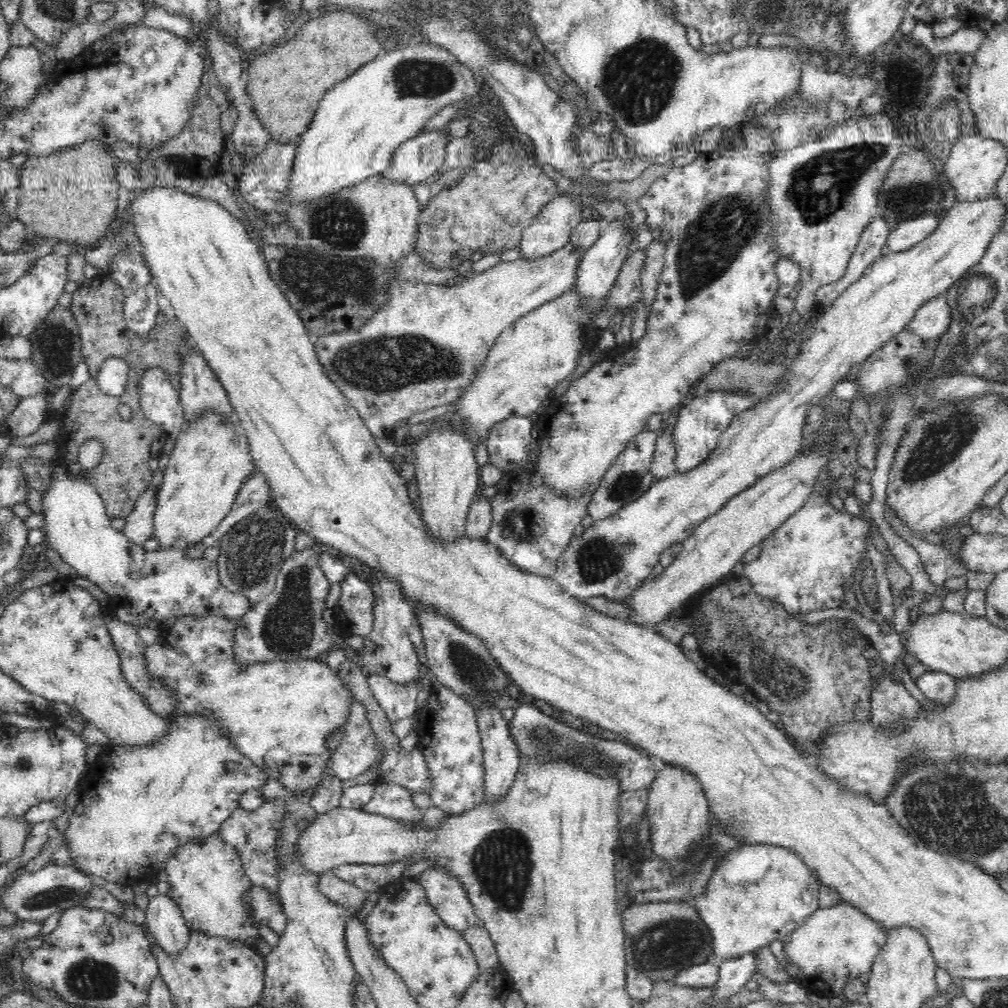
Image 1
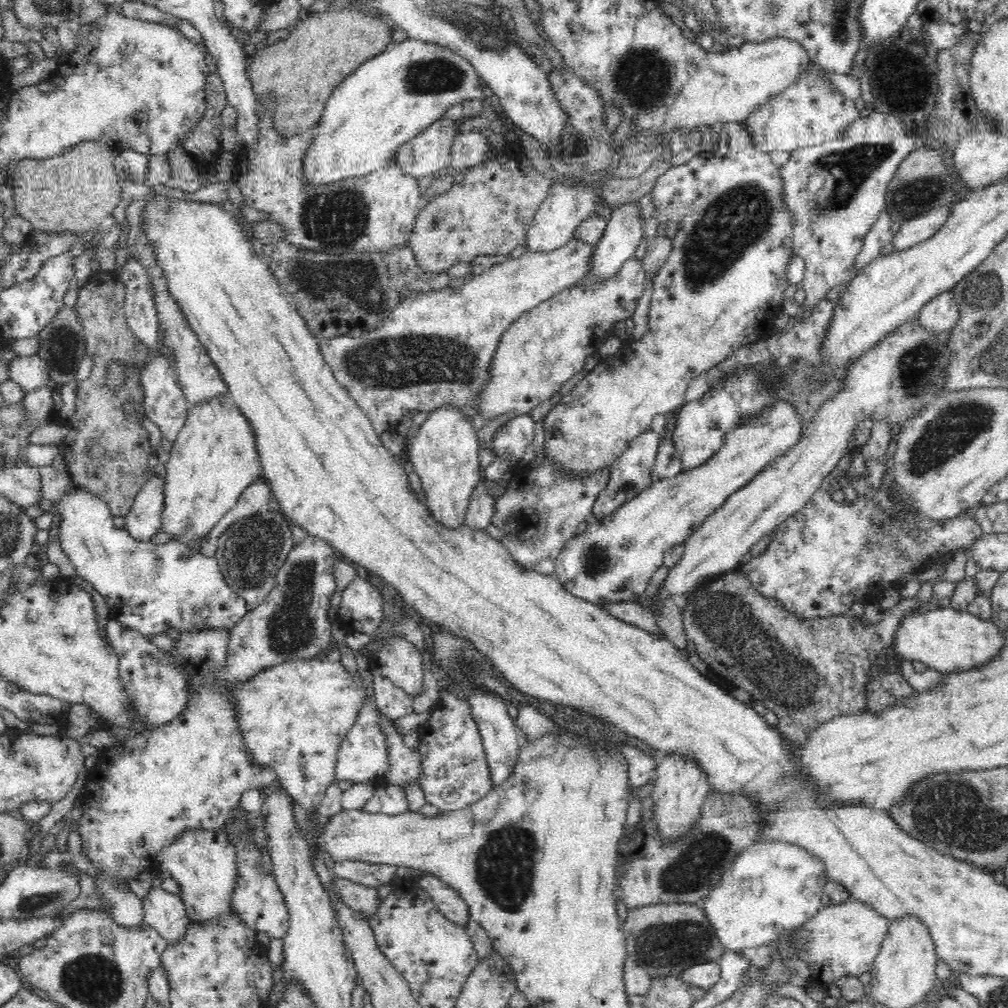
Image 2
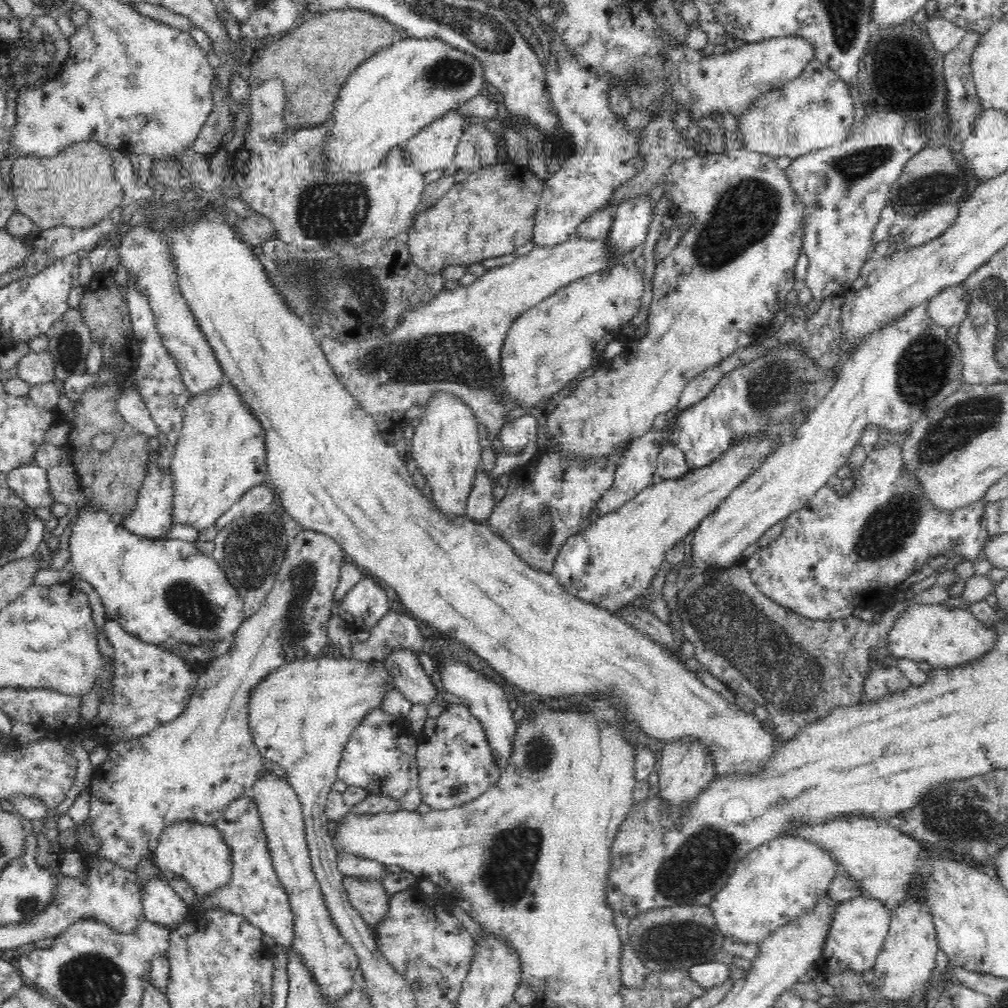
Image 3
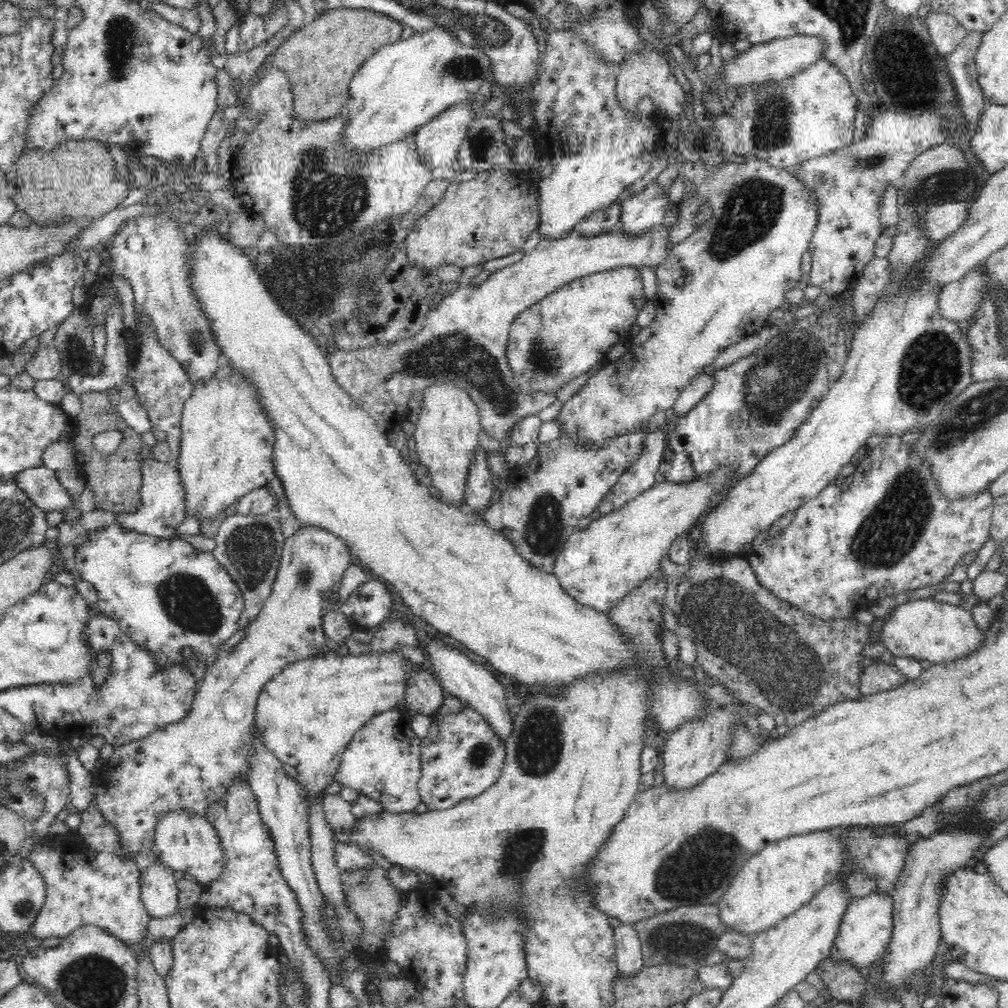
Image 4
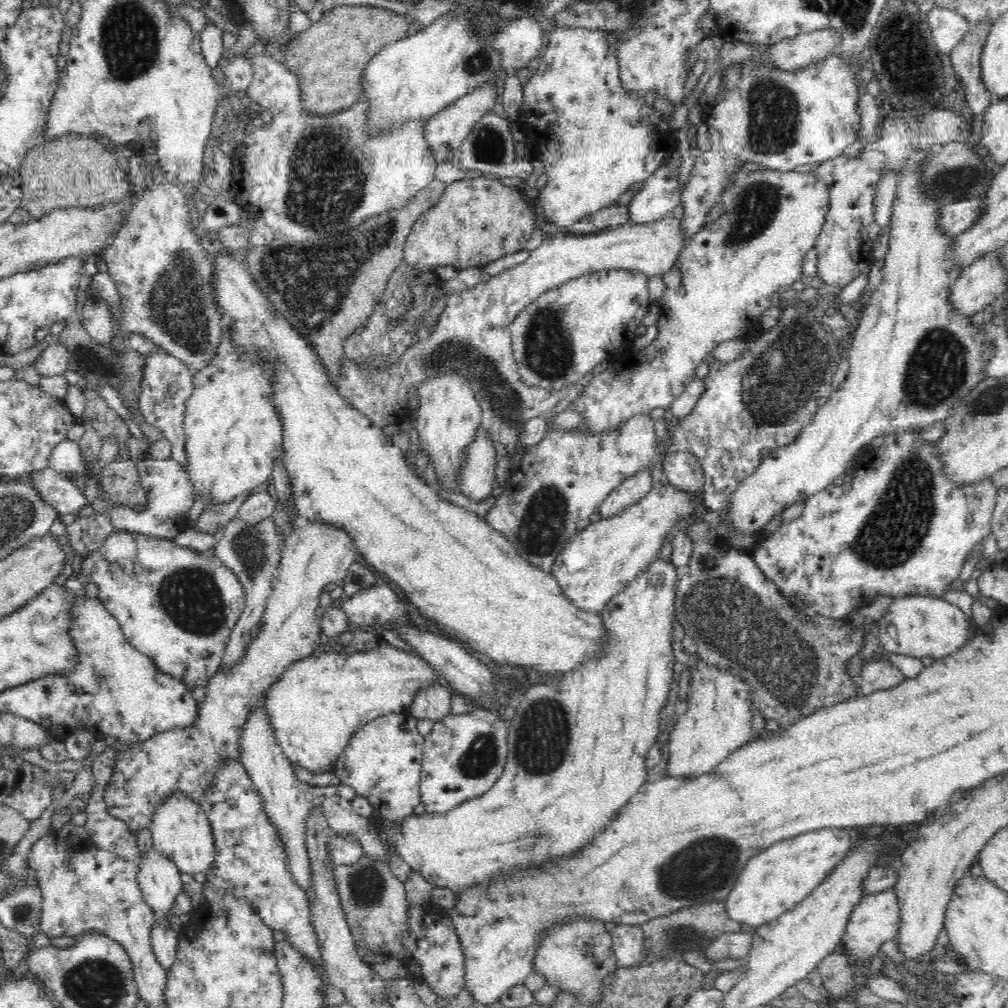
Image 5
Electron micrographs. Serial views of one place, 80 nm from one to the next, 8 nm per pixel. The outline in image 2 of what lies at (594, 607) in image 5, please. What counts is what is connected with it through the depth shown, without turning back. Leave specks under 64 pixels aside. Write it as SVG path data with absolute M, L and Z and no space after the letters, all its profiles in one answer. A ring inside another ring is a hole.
M781 400L776 402L772 408L768 408L766 413L763 413L760 417L755 417L752 421L743 421L742 426L734 428L732 432L729 432L726 436L725 445L722 446L717 453L706 464L697 466L689 471L682 471L678 476L672 478L663 478L659 481L652 483L648 488L642 490L638 496L631 498L628 502L625 502L622 506L619 506L612 514L606 515L604 518L598 519L588 525L588 528L578 536L572 537L564 548L559 552L558 558L555 560L555 569L553 575L555 575L559 582L563 585L563 588L570 592L573 596L582 598L582 600L590 602L591 604L604 607L608 602L610 603L624 603L634 602L637 603L641 595L644 595L648 588L648 582L650 582L651 576L662 566L663 555L669 550L673 550L676 545L684 544L687 538L693 533L693 529L700 526L706 517L709 517L715 510L718 510L719 506L722 506L723 502L739 488L742 488L747 482L750 482L751 478L754 478L755 474L758 474L769 462L772 462L779 455L784 454L788 448L794 446L801 437L802 430L802 418L796 413L792 404L787 401Z

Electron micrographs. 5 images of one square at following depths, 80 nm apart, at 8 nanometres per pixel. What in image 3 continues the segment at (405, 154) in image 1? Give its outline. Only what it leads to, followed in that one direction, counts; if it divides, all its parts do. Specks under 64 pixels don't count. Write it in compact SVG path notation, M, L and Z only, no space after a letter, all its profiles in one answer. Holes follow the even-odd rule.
M458 110L446 112L402 145L402 152L406 152L408 162L421 172L451 171L455 166L456 149L469 122Z

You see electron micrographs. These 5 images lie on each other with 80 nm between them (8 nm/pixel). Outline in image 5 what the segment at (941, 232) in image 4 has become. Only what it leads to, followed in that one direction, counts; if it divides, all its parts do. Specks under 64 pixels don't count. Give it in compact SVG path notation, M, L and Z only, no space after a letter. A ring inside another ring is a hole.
M986 198L953 202L942 208L940 227L950 236L958 236L970 230L986 212Z

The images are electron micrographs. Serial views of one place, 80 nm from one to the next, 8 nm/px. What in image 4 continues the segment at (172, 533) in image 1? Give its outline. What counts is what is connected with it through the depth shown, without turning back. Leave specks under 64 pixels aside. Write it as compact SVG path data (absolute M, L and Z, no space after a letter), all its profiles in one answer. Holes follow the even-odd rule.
M221 361L210 378L194 383L191 397L186 399L181 416L182 442L178 467L184 481L188 506L186 514L197 516L199 521L216 518L230 505L245 494L266 485L272 479L274 470L274 450L276 450L276 428L262 405L258 387L249 375L238 370L237 366Z

